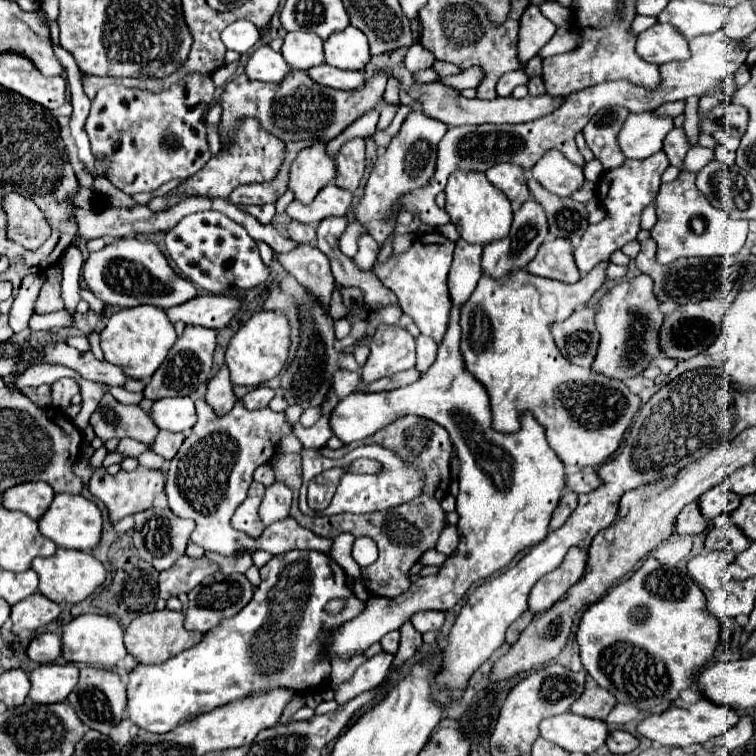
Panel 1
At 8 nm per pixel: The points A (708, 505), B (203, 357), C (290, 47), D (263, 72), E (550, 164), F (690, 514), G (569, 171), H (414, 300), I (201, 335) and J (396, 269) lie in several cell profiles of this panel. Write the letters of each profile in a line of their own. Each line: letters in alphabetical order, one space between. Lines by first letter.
A
B I
C
D
E G
F
H J

